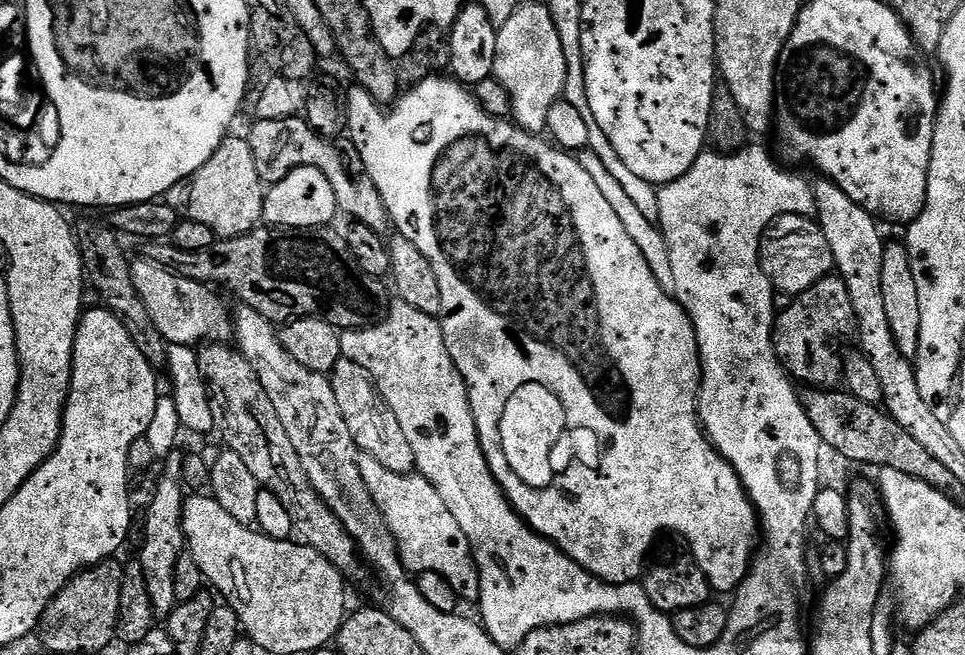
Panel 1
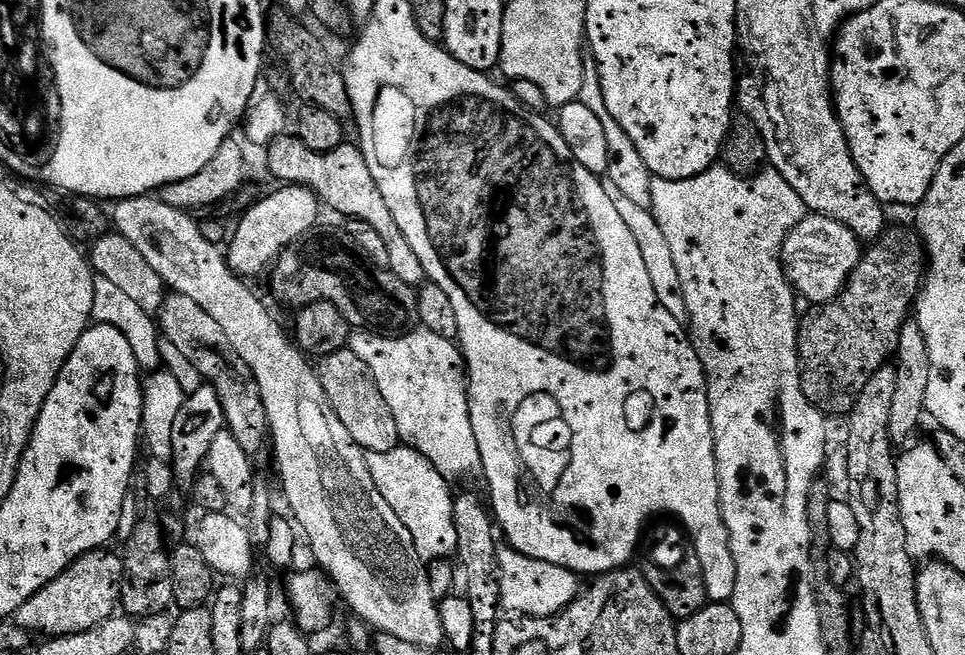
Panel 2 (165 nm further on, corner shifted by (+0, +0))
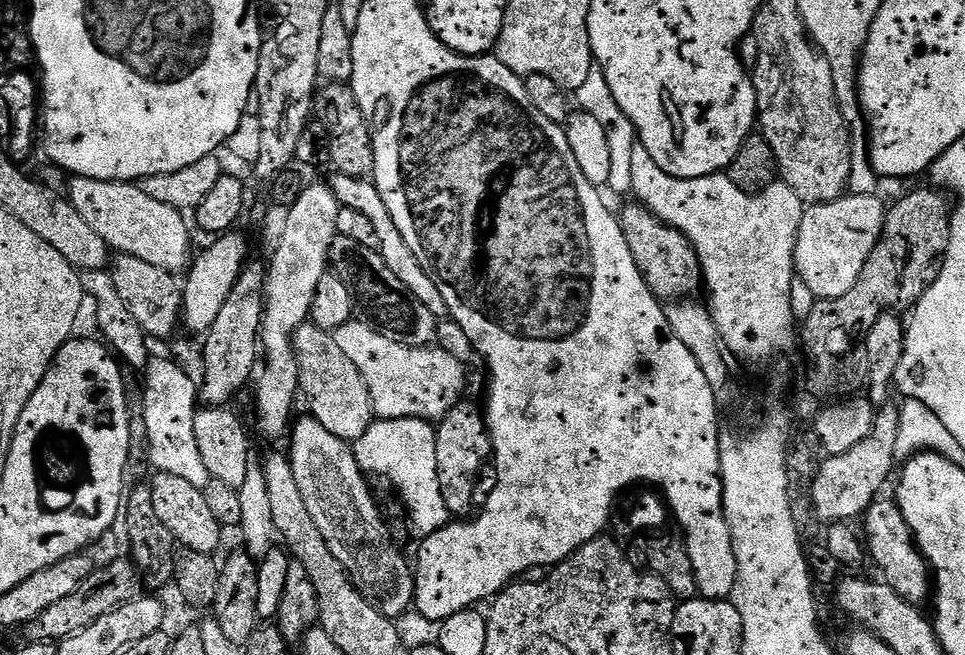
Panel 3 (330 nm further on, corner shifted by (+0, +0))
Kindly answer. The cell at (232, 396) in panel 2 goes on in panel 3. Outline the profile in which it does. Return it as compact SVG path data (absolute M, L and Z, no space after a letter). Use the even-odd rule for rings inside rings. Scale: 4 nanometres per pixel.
M123 254L115 257L110 275L120 298L126 302L127 309L134 314L134 319L142 330L148 336L156 336L159 340L172 338L176 327L181 327L182 324L184 294L181 281L171 272L162 270L158 266L150 266L150 262L142 262L142 258Z

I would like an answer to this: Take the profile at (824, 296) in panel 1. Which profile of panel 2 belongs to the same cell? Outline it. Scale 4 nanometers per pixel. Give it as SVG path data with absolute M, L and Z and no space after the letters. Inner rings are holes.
M885 227L884 232L877 240L871 241L867 245L866 251L861 255L857 263L856 269L852 271L848 279L848 283L844 285L843 291L839 296L826 304L817 304L811 309L813 311L808 317L801 319L798 324L798 335L796 338L796 349L800 355L800 389L804 391L804 397L820 412L827 414L829 417L840 416L847 417L851 412L854 402L858 398L858 394L862 394L862 386L866 386L866 382L870 382L870 378L876 371L885 367L895 357L896 347L898 346L898 338L904 324L909 323L910 313L913 311L914 305L918 299L918 293L923 285L926 275L926 253L924 251L924 241L921 240L919 231L908 228L892 228Z

